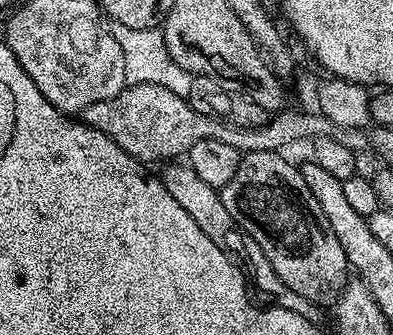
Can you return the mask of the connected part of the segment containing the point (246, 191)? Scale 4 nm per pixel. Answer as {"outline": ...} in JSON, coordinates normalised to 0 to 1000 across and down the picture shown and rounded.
{"outline":[[[712,454],[621,460],[608,487],[608,510],[598,510],[598,534],[588,534],[588,546],[578,546],[557,570],[567,612],[578,618],[578,627],[595,648],[595,660],[606,669],[608,681],[626,693],[669,743],[669,758],[679,761],[679,773],[687,776],[700,815],[730,857],[740,857],[743,869],[751,869],[753,878],[771,881],[791,904],[814,916],[832,916],[832,910],[837,916],[855,913],[870,869],[878,863],[880,839],[891,836],[893,827],[888,779],[878,770],[873,737],[863,737],[863,713],[852,713],[852,690],[842,690],[842,666],[832,666],[832,642],[822,642],[822,618],[812,618],[812,606],[802,606],[802,582],[791,582],[789,564],[781,561],[781,546],[771,546],[771,522],[766,519],[763,501],[753,490],[746,496],[740,484],[723,481],[715,469],[723,466]]]}

